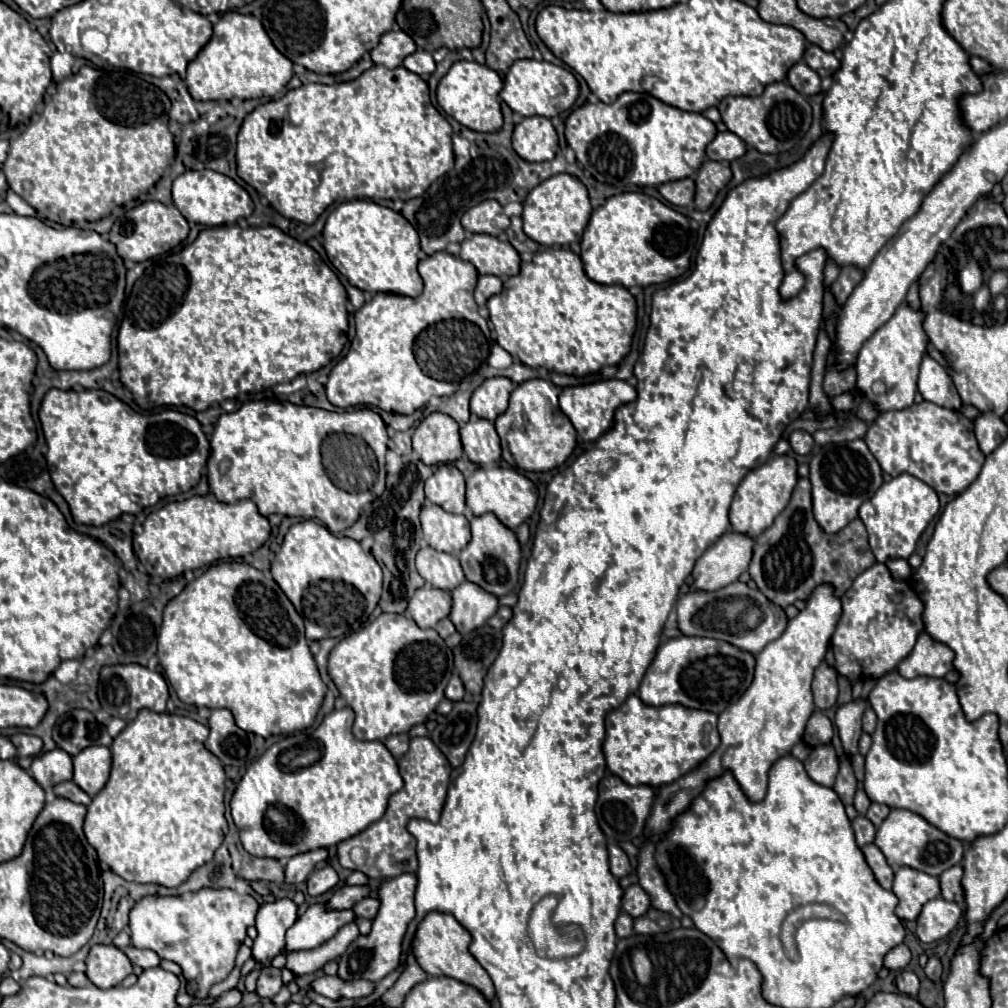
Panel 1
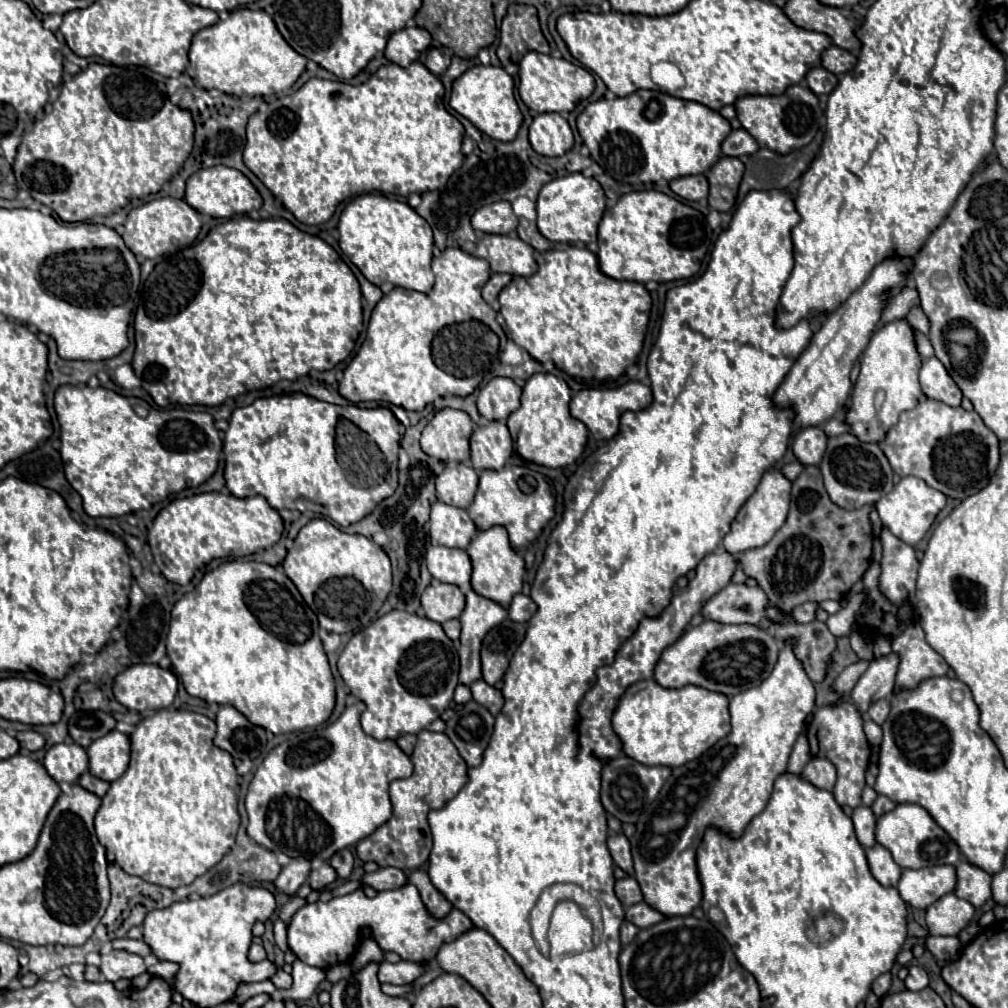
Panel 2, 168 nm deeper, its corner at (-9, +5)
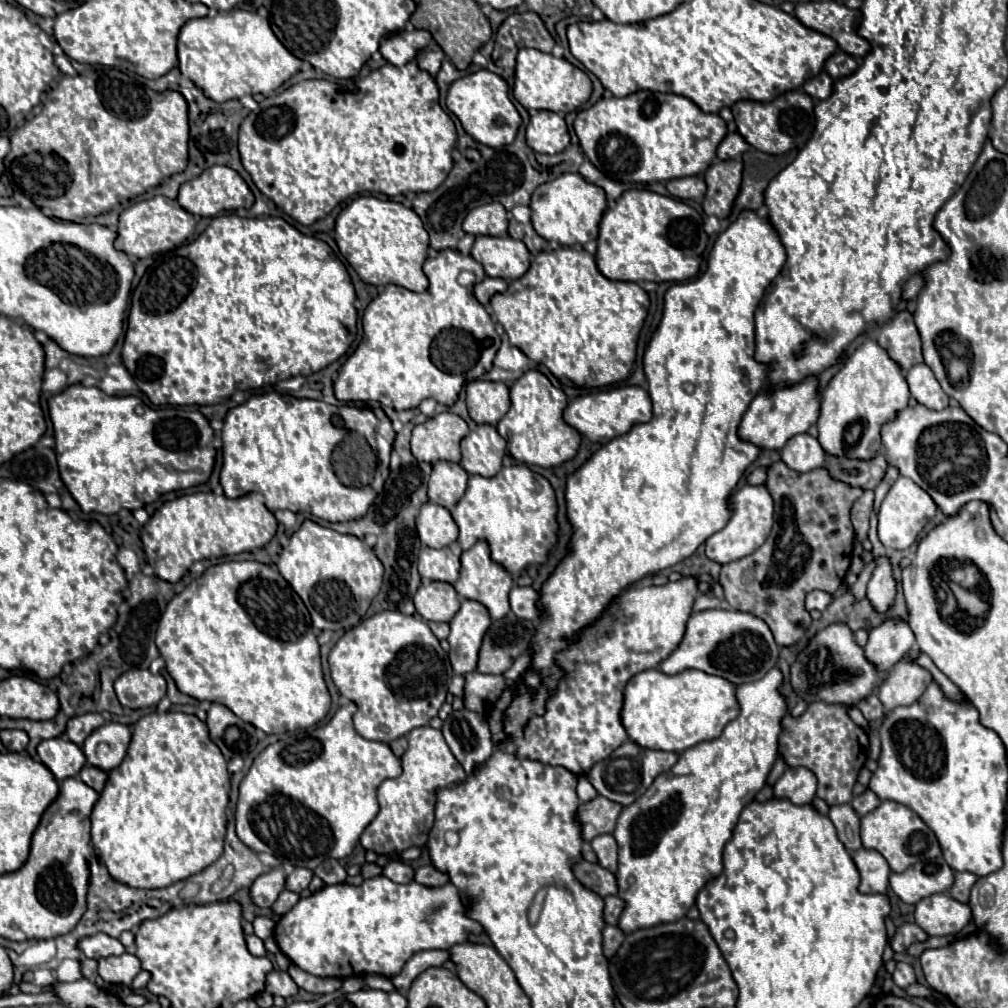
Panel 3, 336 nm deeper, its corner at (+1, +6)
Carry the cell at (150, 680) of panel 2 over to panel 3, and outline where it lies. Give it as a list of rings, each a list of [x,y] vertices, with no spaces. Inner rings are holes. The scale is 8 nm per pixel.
[[[133,668],[115,680],[115,692],[121,706],[127,708],[149,708],[165,696],[165,678],[151,674],[149,670]]]

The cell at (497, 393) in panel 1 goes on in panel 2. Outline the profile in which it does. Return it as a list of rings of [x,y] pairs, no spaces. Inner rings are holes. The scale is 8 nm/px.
[[[509,377],[491,379],[477,397],[477,409],[485,419],[507,419],[509,413],[519,409],[521,387]]]

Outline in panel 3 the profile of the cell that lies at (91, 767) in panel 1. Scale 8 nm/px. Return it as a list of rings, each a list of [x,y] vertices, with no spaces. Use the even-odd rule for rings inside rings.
[[[107,722],[97,728],[83,744],[83,752],[91,766],[97,766],[105,772],[117,768],[127,754],[131,742],[131,730],[119,722]]]

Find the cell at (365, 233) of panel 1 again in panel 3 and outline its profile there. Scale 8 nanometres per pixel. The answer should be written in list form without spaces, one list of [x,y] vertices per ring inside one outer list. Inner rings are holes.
[[[375,196],[355,198],[335,224],[335,242],[365,284],[397,284],[413,292],[425,292],[429,286],[421,266],[429,250],[429,234],[421,218],[401,202],[379,200]]]

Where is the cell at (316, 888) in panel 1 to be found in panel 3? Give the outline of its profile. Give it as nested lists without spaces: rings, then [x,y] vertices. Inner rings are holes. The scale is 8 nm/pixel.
[[[295,868],[295,870],[287,876],[287,880],[285,880],[285,888],[299,894],[301,890],[305,890],[305,888],[309,886],[311,878],[313,878],[313,870],[309,870],[309,868]]]

